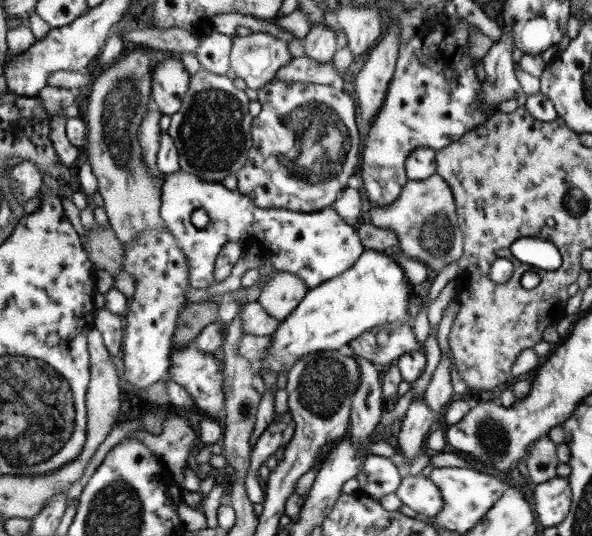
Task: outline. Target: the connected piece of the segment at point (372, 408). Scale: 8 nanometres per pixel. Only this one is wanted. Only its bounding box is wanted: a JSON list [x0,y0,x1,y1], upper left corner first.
[348,352,388,447]

